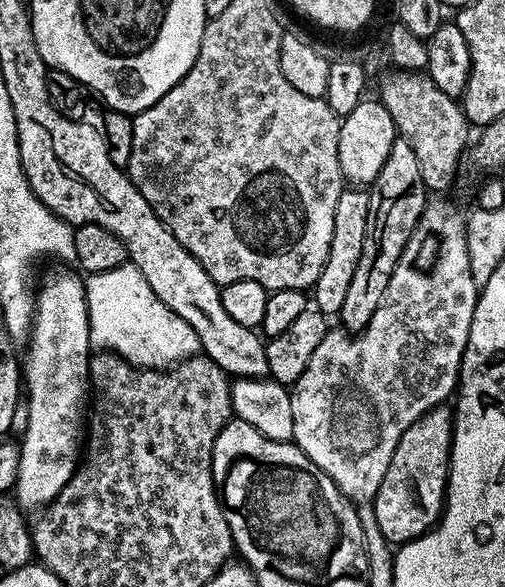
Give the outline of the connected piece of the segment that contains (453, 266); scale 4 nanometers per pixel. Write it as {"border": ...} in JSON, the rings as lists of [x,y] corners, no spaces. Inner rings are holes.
{"border":[[[444,199],[432,200],[425,204],[420,221],[416,225],[416,230],[410,235],[410,239],[394,267],[394,275],[391,283],[388,285],[388,294],[384,296],[384,302],[380,304],[378,311],[374,311],[374,315],[367,327],[361,333],[355,335],[340,327],[329,328],[327,335],[322,339],[322,343],[318,343],[318,348],[314,351],[314,355],[310,355],[310,363],[306,363],[306,371],[302,371],[302,375],[290,389],[292,410],[294,411],[292,441],[319,469],[326,471],[326,475],[330,475],[330,479],[334,479],[336,486],[353,503],[368,503],[375,498],[378,487],[386,475],[386,467],[390,467],[390,459],[394,455],[394,447],[398,447],[398,439],[402,439],[402,435],[406,430],[419,417],[426,415],[426,411],[445,404],[458,389],[460,361],[464,357],[464,350],[468,348],[468,336],[472,326],[472,316],[476,310],[478,287],[474,283],[474,275],[470,275],[470,255],[468,254],[466,235],[464,234],[465,222],[446,202],[440,201]],[[440,217],[444,217],[444,249],[440,249],[440,257],[436,257],[436,245],[432,245],[432,237],[436,237],[436,225],[440,225]]]}

